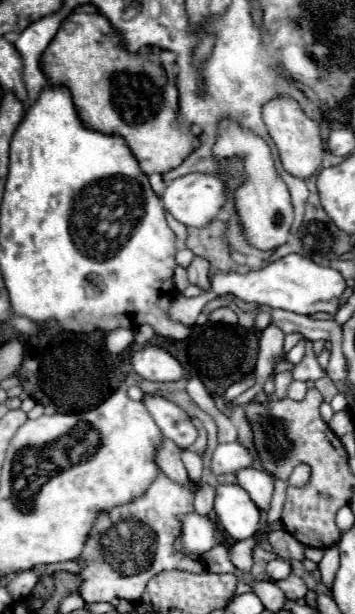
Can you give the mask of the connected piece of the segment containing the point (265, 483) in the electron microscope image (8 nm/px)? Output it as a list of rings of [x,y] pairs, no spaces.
[[[252,467],[238,471],[238,485],[252,497],[260,511],[270,511],[272,495],[274,495],[274,479],[266,471],[258,471]]]

